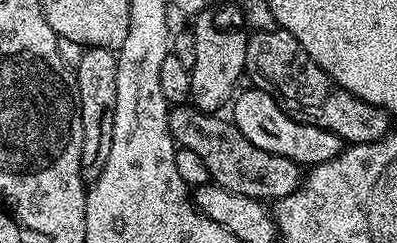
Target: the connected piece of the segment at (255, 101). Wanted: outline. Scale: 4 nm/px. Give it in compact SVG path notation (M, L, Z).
M256 88L242 89L231 102L231 120L263 152L275 152L275 156L287 156L302 168L312 168L323 164L343 149L343 143L335 132L327 132L306 122L297 122L267 92Z

